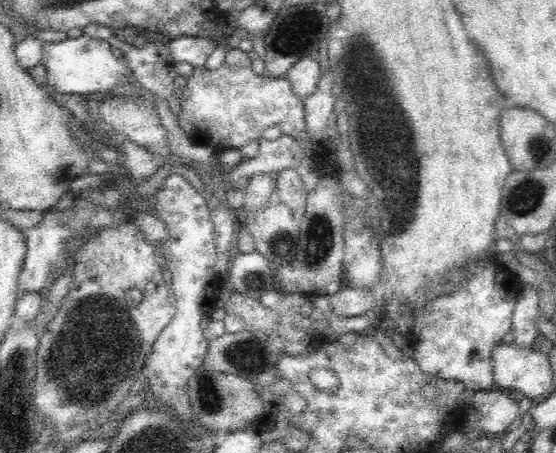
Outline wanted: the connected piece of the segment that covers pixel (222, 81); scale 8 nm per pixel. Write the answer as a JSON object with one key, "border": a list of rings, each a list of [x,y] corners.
{"border":[[[240,48],[227,50],[225,58],[219,68],[209,70],[206,67],[194,67],[191,76],[188,76],[188,84],[180,91],[178,102],[181,106],[177,114],[179,129],[185,132],[186,137],[194,144],[202,147],[209,146],[221,151],[228,148],[242,148],[252,140],[258,141],[262,132],[270,126],[278,126],[283,135],[294,138],[313,138],[308,131],[305,119],[305,106],[302,97],[294,93],[291,83],[286,76],[283,78],[271,75],[255,74],[251,67],[248,53]]]}

